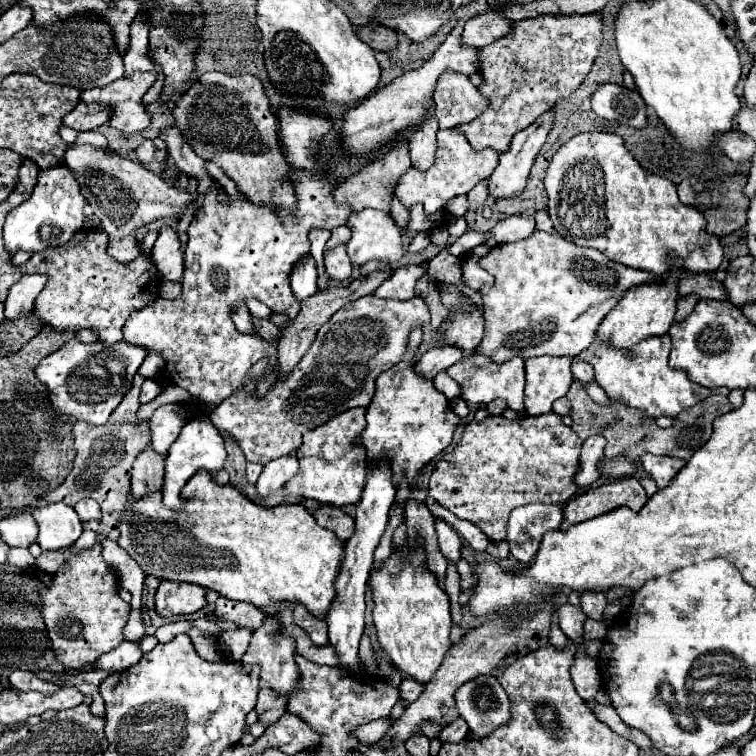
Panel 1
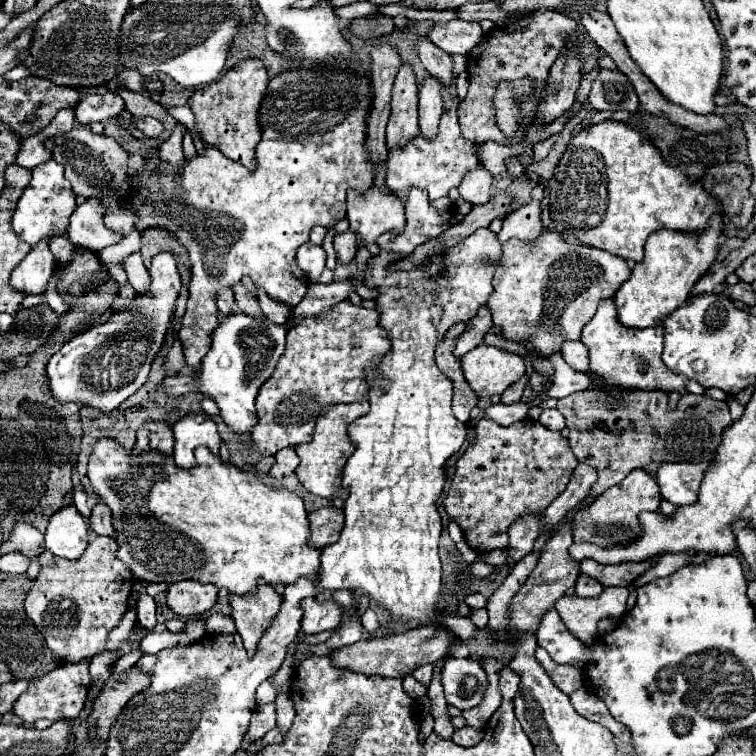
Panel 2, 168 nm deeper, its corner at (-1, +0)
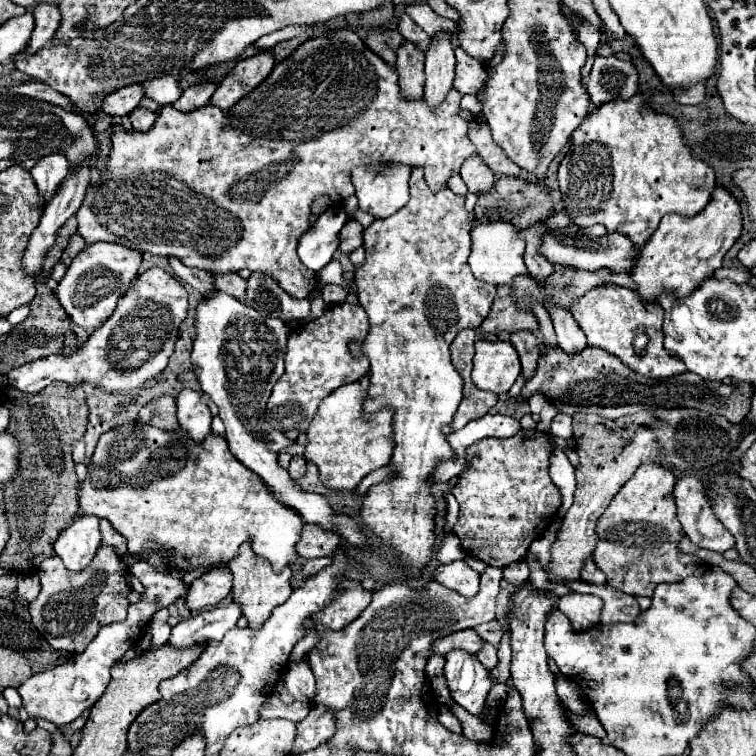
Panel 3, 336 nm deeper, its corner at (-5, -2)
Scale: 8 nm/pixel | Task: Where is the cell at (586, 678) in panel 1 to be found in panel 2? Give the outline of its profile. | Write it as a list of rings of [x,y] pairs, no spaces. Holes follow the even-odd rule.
[[[611,587],[603,589],[603,593],[593,599],[563,595],[555,603],[555,609],[561,615],[565,627],[577,635],[577,639],[583,643],[593,643],[597,635],[597,623],[603,617],[621,617],[627,611],[627,597],[627,587]]]

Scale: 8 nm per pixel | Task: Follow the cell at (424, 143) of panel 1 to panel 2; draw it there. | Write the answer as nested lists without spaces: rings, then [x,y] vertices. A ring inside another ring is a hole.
[[[429,75],[419,87],[419,131],[433,137],[439,127],[439,117],[443,113],[441,83],[437,77]]]

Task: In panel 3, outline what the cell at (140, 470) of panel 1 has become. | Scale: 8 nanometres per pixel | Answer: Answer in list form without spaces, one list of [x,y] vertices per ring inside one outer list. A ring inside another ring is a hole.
[[[159,397],[139,411],[139,421],[143,425],[153,425],[163,431],[175,431],[179,429],[175,407],[177,405],[173,397]]]

